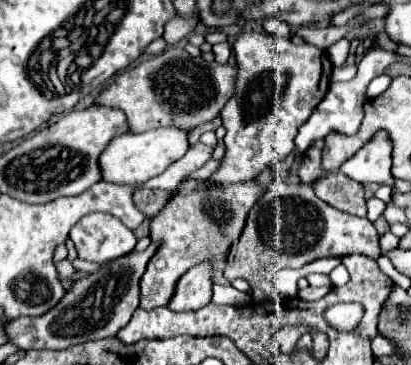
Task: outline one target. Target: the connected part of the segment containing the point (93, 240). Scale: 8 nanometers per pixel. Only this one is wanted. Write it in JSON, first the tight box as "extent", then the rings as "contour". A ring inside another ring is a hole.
{"extent":[70,213,136,263],"contour":[[[110,213],[84,215],[70,231],[78,257],[94,263],[122,257],[136,245],[134,233]]]}

